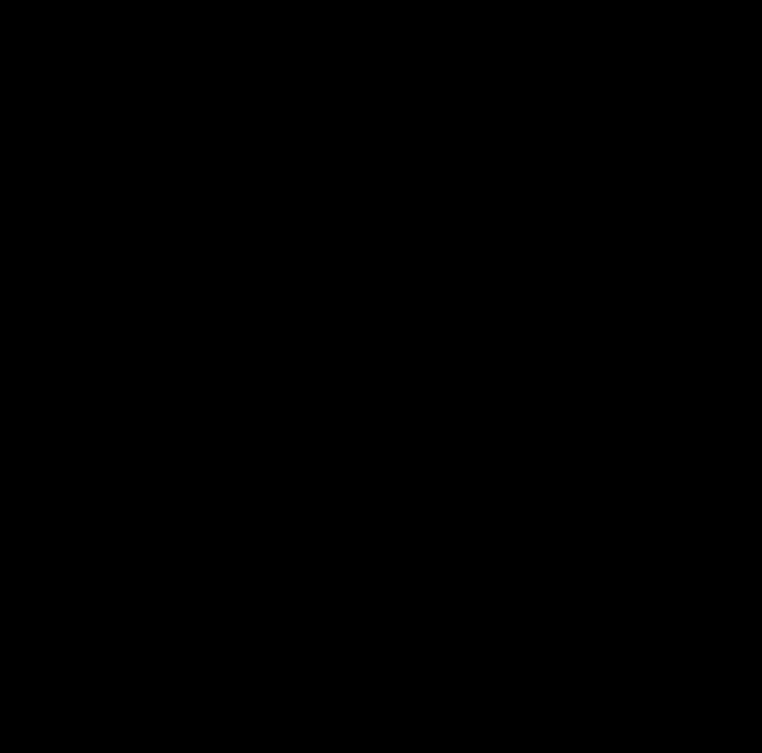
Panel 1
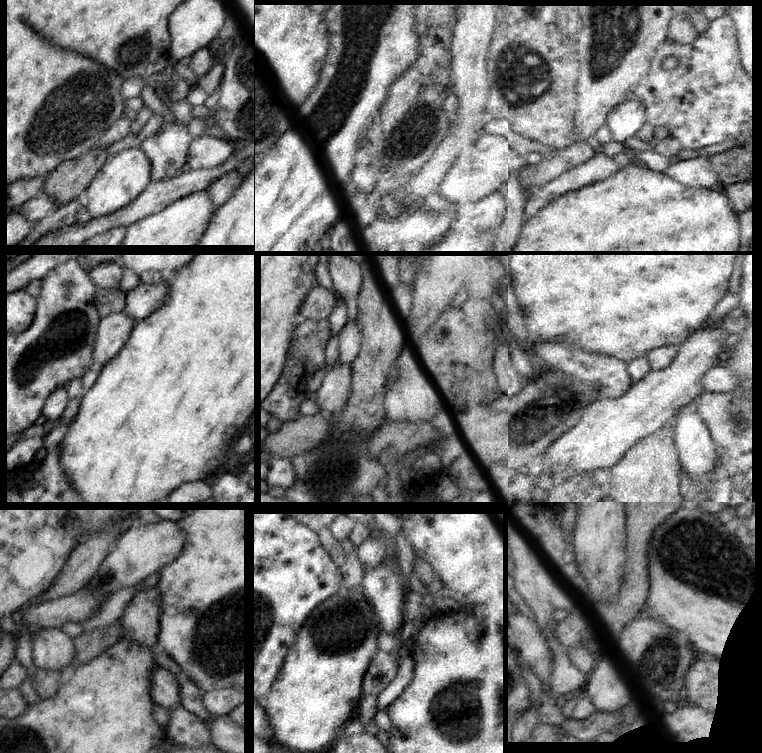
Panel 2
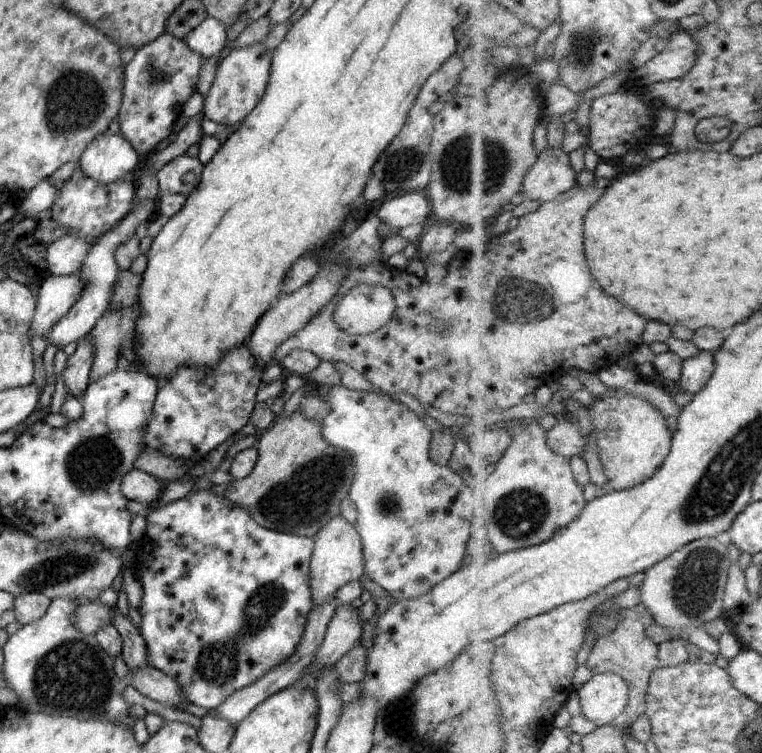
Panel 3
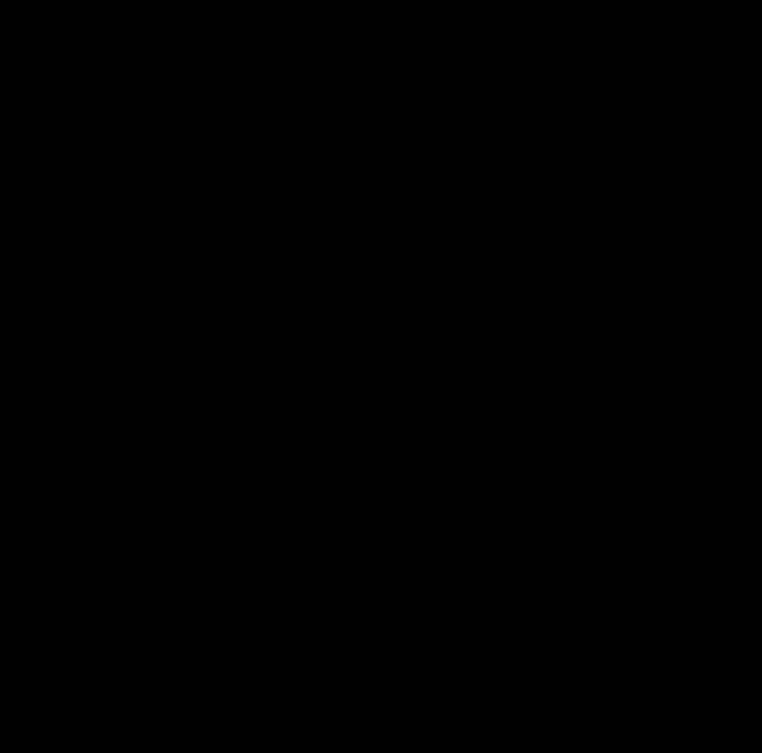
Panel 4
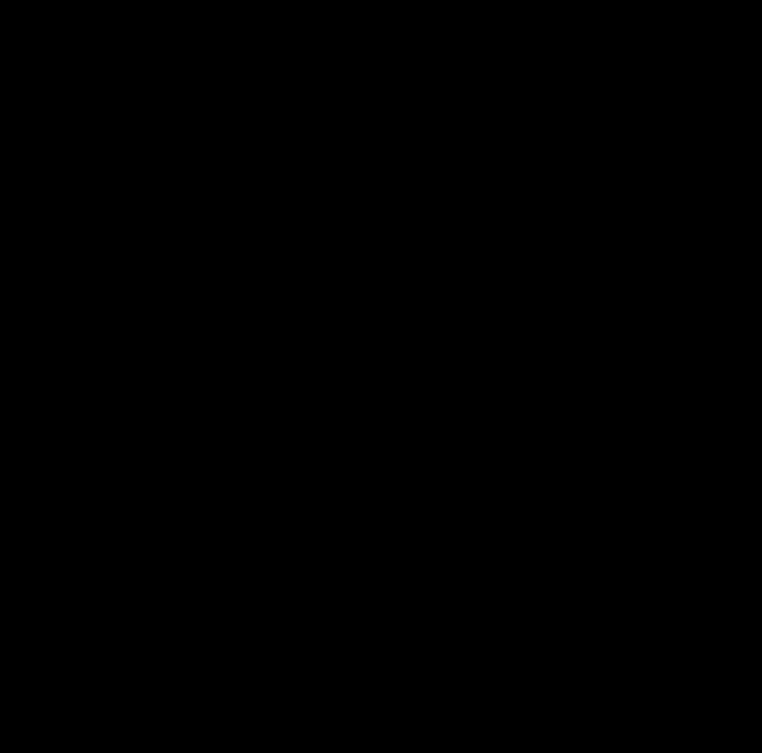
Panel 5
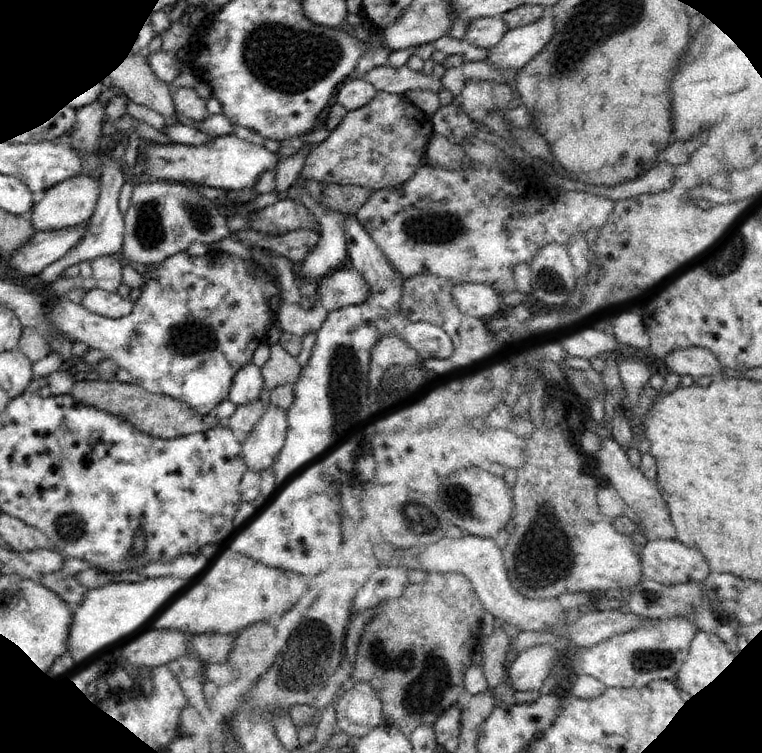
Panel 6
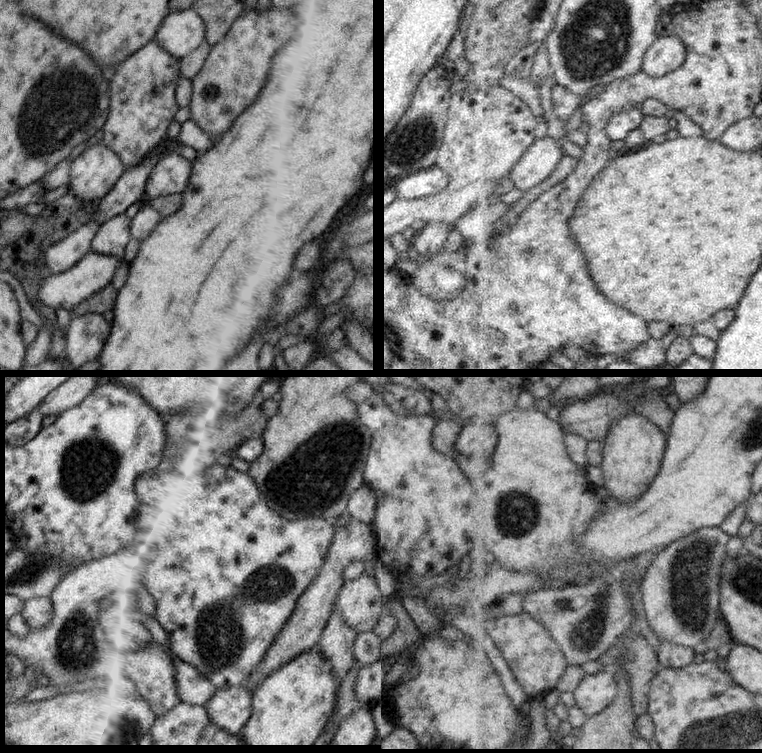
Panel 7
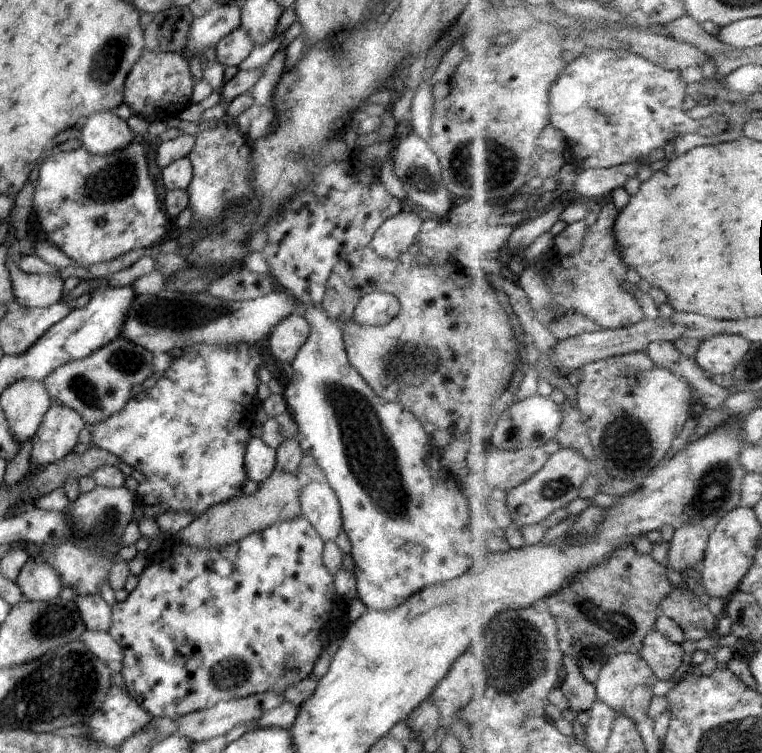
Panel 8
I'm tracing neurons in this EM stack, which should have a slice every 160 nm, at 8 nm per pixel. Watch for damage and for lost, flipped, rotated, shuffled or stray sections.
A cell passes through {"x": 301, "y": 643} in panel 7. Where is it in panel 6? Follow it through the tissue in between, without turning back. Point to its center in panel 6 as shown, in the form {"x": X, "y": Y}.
{"x": 260, "y": 447}

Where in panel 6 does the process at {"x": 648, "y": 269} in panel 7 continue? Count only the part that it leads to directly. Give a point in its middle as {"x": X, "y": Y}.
{"x": 757, "y": 480}

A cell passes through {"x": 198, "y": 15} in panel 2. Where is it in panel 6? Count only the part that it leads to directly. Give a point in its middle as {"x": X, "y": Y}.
{"x": 485, "y": 32}

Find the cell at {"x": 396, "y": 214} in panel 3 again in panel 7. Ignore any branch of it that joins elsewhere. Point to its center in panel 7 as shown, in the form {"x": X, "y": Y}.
{"x": 431, "y": 180}

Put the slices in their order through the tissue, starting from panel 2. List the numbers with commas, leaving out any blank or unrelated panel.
2, 7, 3, 8, 6

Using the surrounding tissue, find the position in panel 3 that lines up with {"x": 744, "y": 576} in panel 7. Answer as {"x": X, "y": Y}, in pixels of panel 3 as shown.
{"x": 743, "y": 587}

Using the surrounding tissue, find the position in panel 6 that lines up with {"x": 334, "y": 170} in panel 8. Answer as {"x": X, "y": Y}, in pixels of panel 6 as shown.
{"x": 482, "y": 199}

